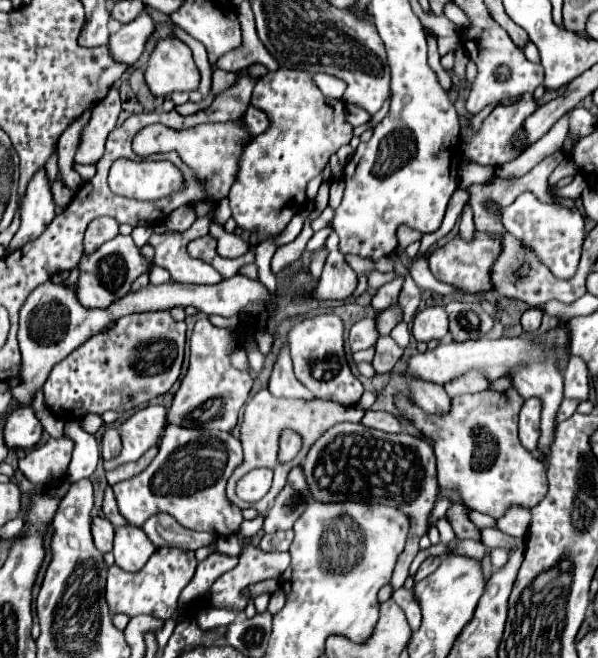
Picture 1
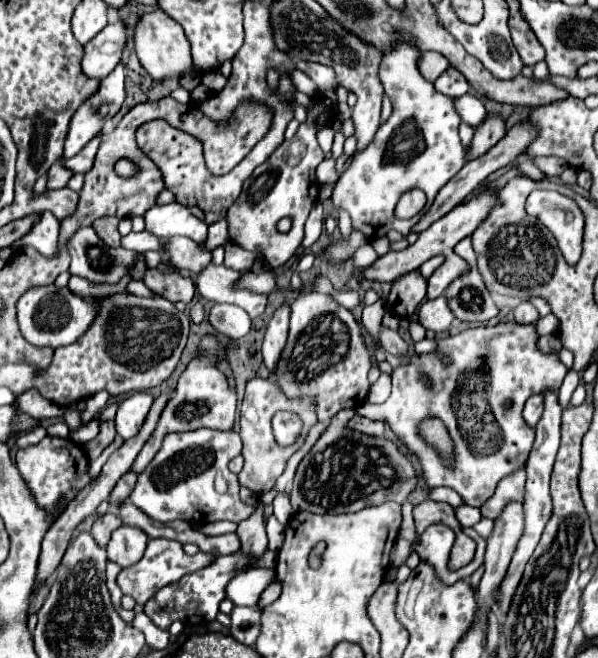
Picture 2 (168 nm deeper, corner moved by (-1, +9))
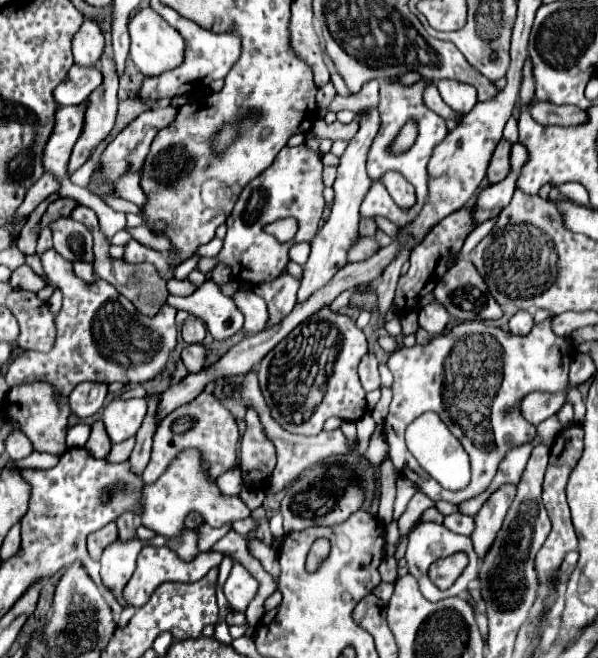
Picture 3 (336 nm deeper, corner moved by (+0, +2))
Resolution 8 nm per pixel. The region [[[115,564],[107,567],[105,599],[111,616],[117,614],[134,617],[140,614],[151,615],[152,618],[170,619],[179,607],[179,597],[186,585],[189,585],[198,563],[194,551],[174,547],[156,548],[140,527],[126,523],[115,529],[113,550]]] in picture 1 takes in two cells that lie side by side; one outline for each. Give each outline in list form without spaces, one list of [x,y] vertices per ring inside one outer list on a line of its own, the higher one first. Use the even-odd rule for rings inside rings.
[[[127,522],[126,525],[115,529],[111,552],[114,554],[115,565],[124,571],[139,571],[156,550],[156,546],[140,527]]]
[[[174,547],[157,548],[142,569],[135,572],[124,571],[118,565],[107,567],[105,599],[111,616],[117,614],[134,617],[140,614],[152,618],[170,619],[179,607],[179,597],[189,585],[198,563],[194,551]]]

